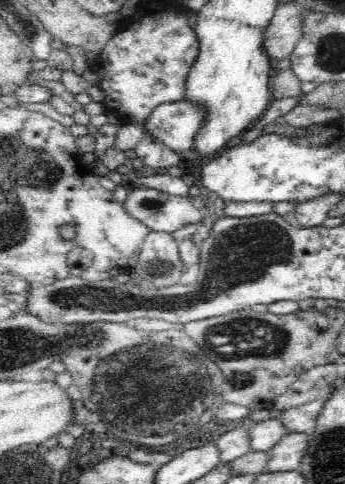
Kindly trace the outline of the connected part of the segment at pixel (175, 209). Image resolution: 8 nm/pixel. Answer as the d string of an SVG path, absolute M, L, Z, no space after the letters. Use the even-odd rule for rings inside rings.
M136 186L123 207L150 231L172 233L201 219L191 197L175 196L145 186Z

